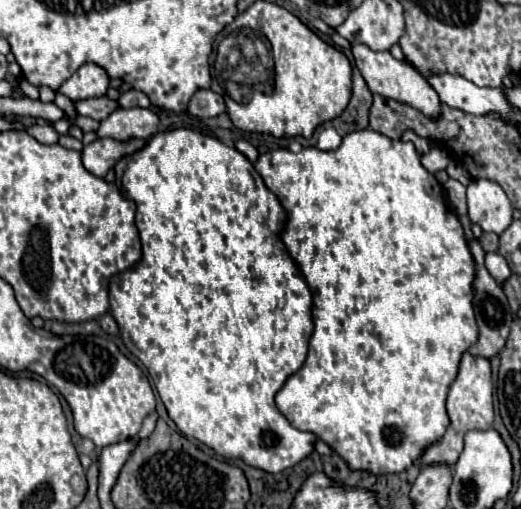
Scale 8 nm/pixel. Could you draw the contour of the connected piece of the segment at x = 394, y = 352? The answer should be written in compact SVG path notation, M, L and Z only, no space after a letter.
M370 128L350 132L344 136L342 144L332 152L322 152L316 148L304 148L298 154L290 150L274 150L268 154L262 154L258 162L254 164L256 172L262 176L264 184L280 198L288 220L286 230L282 232L282 240L290 252L290 256L298 262L302 268L306 282L312 290L312 322L314 322L314 334L310 336L310 348L308 358L302 364L298 372L294 372L284 386L276 394L276 406L286 416L286 420L304 432L316 434L322 442L326 442L348 466L352 472L366 470L374 476L380 474L394 474L410 468L416 458L422 456L422 452L442 438L446 432L450 418L446 412L446 394L450 384L454 382L458 374L458 364L462 354L478 340L478 326L474 316L474 258L468 248L468 240L464 234L464 228L456 214L446 206L442 200L442 186L420 164L420 154L416 152L412 142L402 140L390 140L384 134L378 134Z

